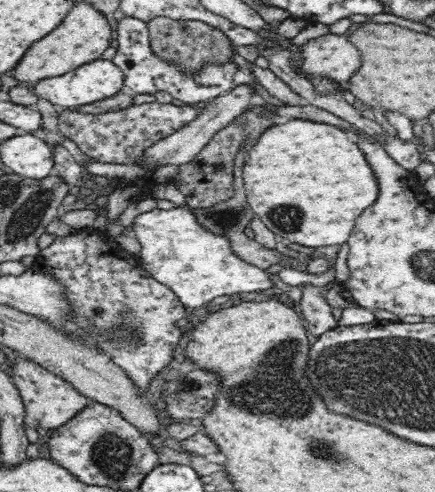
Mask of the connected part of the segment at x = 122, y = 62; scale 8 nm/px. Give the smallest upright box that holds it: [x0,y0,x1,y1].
[112,17,239,104]

